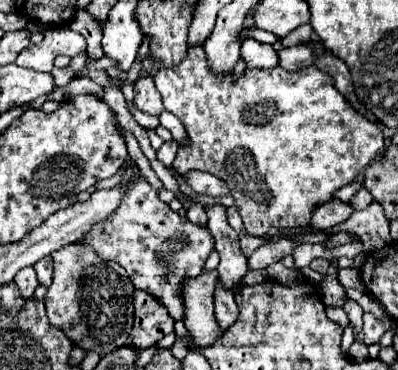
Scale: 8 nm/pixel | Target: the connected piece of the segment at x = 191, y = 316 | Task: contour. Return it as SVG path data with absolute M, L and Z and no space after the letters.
M216 270L204 272L184 286L184 308L186 308L186 328L194 336L200 348L210 346L222 336L222 330L214 316L214 288L218 274Z

